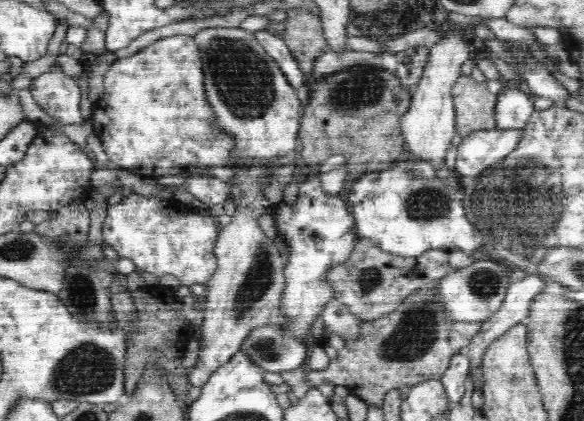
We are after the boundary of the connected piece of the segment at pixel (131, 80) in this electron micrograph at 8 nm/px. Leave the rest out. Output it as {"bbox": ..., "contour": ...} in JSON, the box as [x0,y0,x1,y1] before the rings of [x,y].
{"bbox":[91,35,234,178],"contour":[[[174,35],[171,37],[158,39],[147,48],[141,48],[135,56],[129,58],[115,59],[111,68],[105,72],[105,84],[103,94],[99,101],[93,103],[93,114],[91,116],[95,135],[101,140],[104,151],[109,156],[111,164],[116,168],[126,169],[141,178],[155,178],[160,176],[178,176],[189,172],[192,165],[203,167],[225,167],[226,161],[230,160],[230,152],[234,148],[234,140],[230,136],[221,136],[214,131],[214,116],[210,110],[207,95],[205,95],[205,85],[203,85],[203,69],[201,55],[194,37],[188,35]]]}

